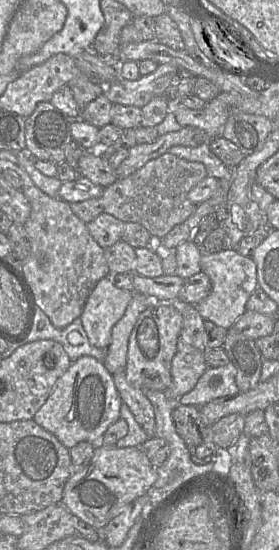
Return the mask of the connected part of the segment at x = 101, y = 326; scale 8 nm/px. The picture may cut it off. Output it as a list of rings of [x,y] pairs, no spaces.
[[[109,277],[96,284],[80,316],[92,346],[107,348],[110,345],[112,328],[123,317],[133,293],[117,288]]]

